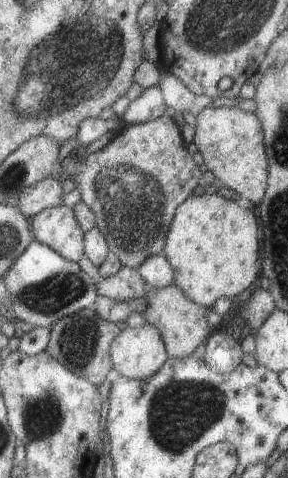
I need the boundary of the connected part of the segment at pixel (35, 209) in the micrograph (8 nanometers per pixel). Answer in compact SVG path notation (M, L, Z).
M54 174L22 189L18 195L18 211L31 219L43 209L60 206L64 197L62 182Z

